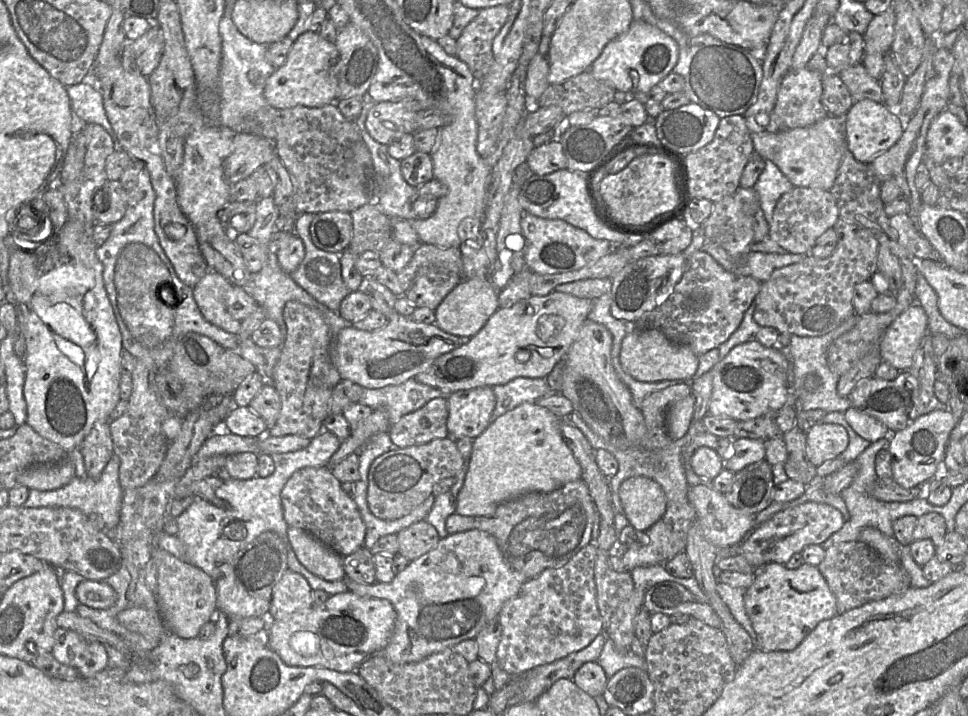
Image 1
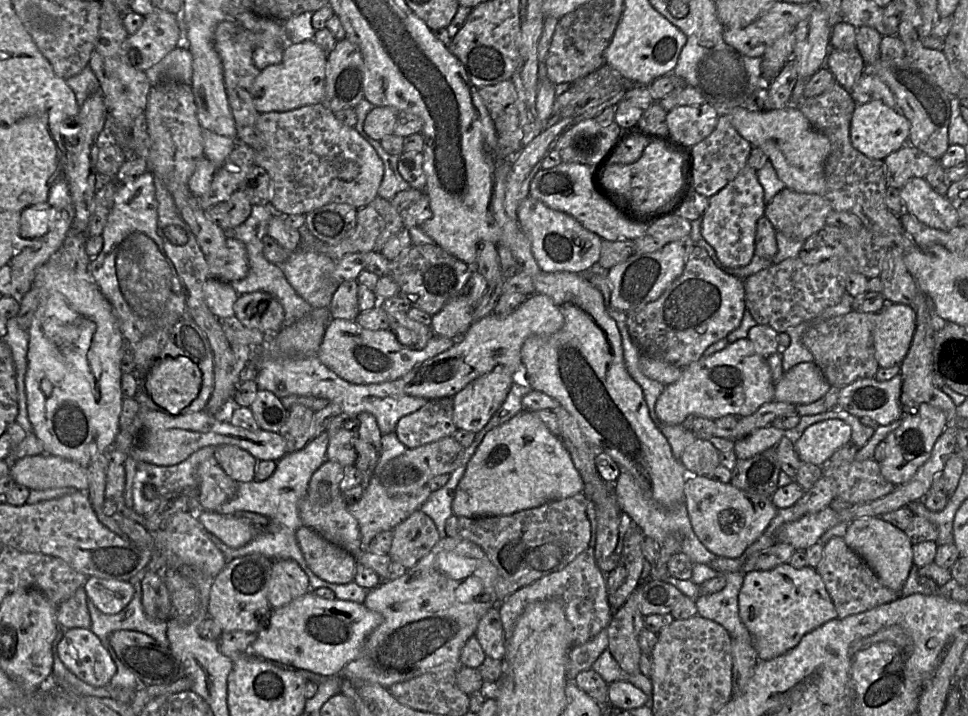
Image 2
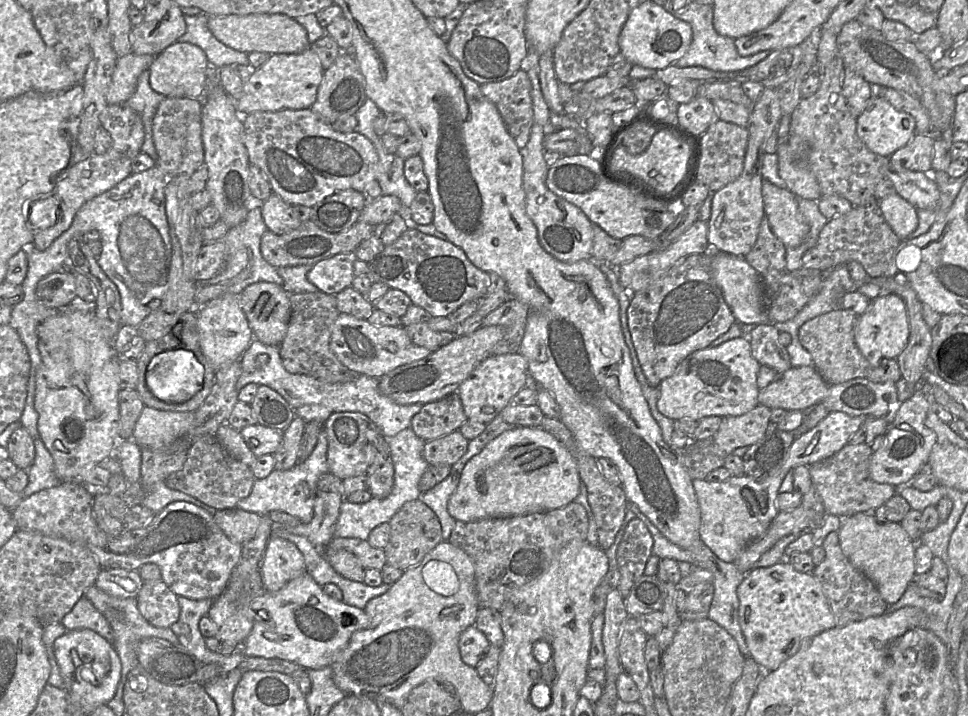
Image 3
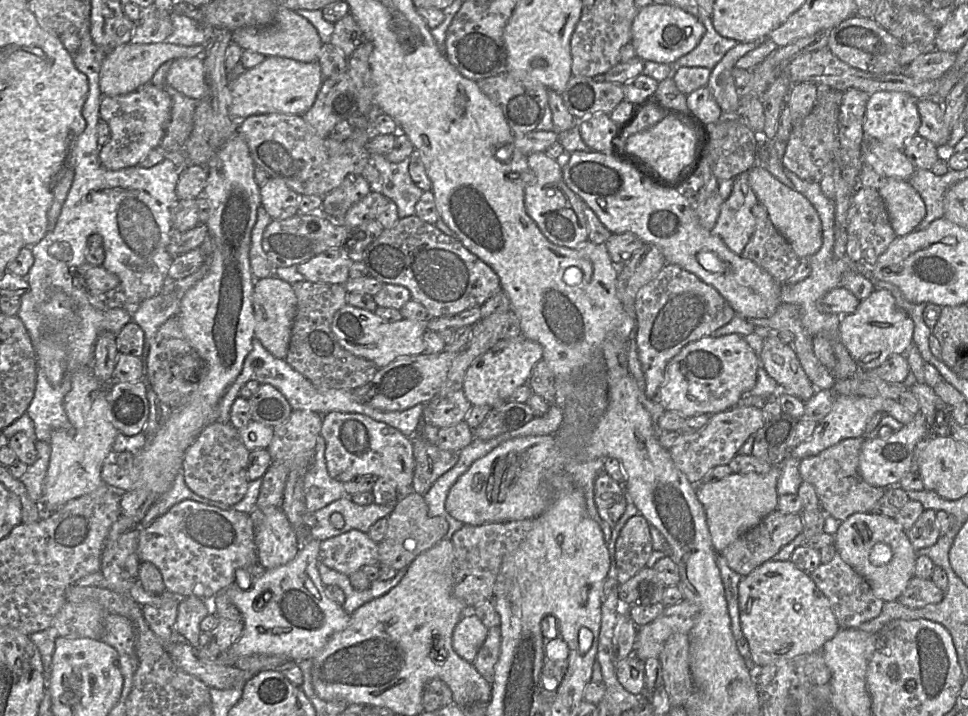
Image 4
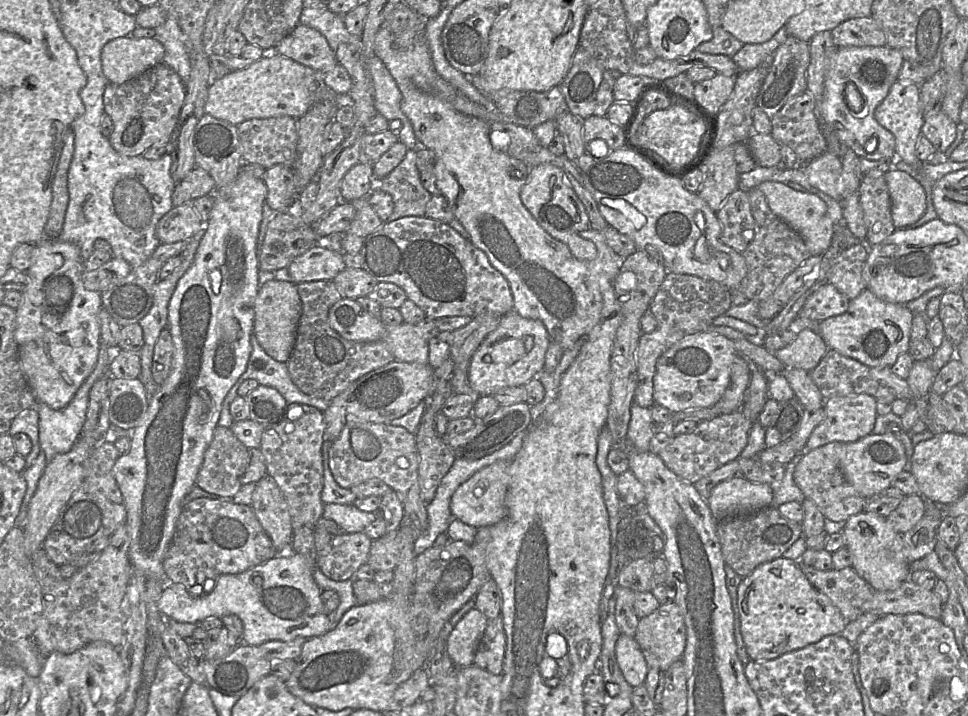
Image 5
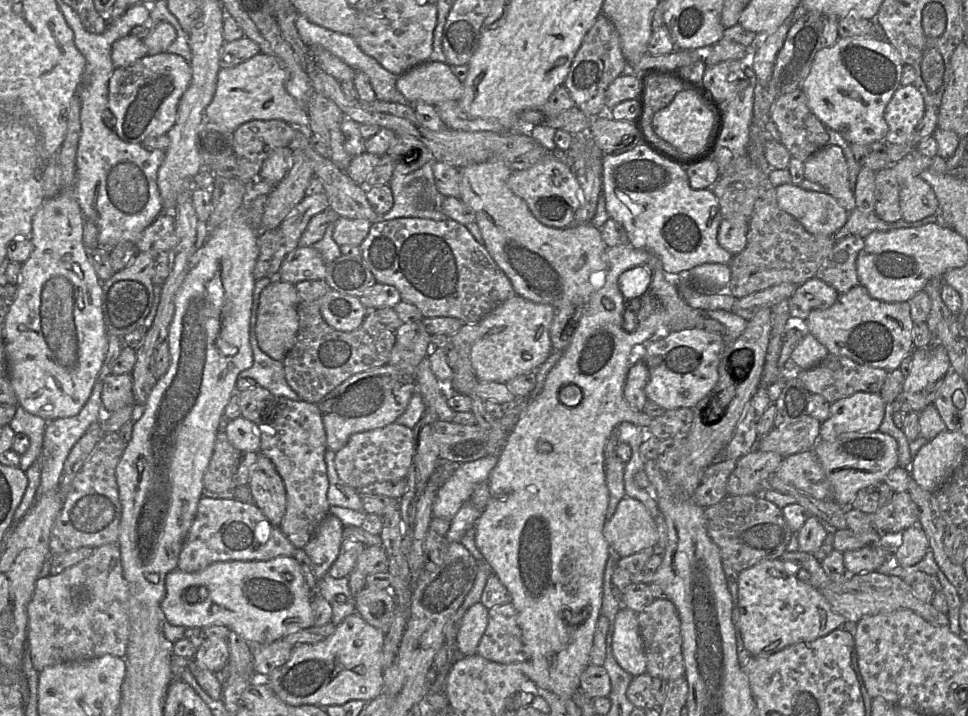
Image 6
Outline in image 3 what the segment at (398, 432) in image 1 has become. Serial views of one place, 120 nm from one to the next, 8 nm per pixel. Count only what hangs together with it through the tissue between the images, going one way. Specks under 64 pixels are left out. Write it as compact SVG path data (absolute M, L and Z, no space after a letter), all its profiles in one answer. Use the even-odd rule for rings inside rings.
M454 392L438 401L423 404L421 410L413 416L410 428L419 438L427 442L459 430L466 420L461 399L458 393Z

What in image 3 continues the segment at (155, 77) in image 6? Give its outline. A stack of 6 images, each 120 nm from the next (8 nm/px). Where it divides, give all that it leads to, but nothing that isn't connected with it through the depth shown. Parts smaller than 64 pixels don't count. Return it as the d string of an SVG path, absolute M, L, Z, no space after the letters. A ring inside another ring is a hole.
M108 104L100 114L100 124L111 137L111 147L102 155L92 154L74 164L57 181L52 193L57 205L55 224L45 230L33 230L31 248L38 251L46 250L56 238L68 230L75 214L87 201L110 190L131 174L132 162L141 153L144 142L145 132L141 117L125 104Z

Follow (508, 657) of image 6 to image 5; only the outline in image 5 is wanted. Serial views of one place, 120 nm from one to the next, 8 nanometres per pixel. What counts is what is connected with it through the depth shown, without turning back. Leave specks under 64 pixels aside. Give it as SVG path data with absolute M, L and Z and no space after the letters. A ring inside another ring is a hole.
M502 616L488 620L487 627L477 646L472 665L488 671L493 675L501 675L506 648L506 637Z

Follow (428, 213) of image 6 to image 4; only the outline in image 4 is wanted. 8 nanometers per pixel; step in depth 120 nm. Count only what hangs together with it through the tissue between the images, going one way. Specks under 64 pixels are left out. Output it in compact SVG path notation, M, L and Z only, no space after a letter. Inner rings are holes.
M372 154L370 161L382 179L381 194L395 203L399 219L415 215L415 206L424 191L414 184L409 175L410 157L391 163L384 155Z

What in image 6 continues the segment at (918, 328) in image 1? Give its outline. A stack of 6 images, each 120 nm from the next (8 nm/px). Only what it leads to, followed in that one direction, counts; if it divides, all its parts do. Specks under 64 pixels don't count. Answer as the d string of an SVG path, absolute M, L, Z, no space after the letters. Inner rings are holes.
M861 284L839 294L831 307L812 310L805 323L808 333L824 345L830 354L845 356L859 364L887 372L898 369L902 360L914 349L914 323L908 301L886 303L874 299Z

